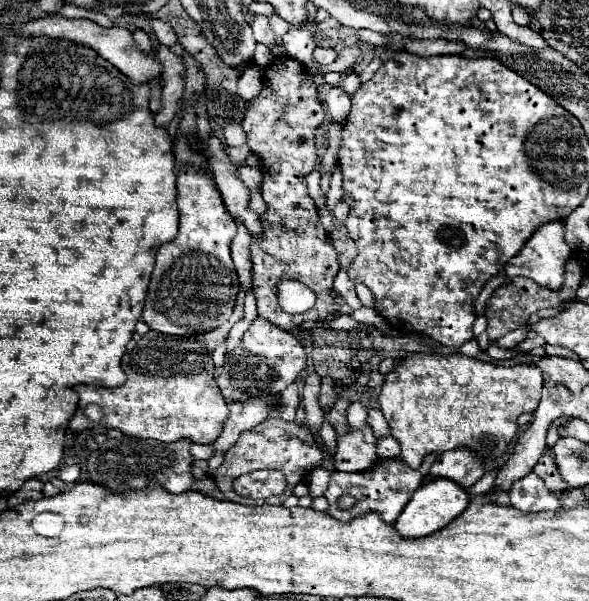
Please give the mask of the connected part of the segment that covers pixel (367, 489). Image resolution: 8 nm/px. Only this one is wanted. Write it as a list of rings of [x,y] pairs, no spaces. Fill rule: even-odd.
[[[425,458],[425,462],[421,464],[421,468],[413,470],[405,464],[393,464],[393,462],[383,462],[379,460],[377,466],[373,470],[369,470],[369,474],[345,474],[345,472],[333,472],[331,480],[329,480],[329,488],[325,490],[325,498],[329,502],[329,510],[327,514],[337,518],[339,522],[351,522],[357,516],[363,516],[367,512],[377,512],[385,524],[393,524],[393,518],[397,518],[397,514],[401,514],[401,510],[405,508],[405,502],[409,502],[413,490],[417,490],[417,486],[421,486],[423,478],[427,476],[431,464],[435,458]],[[341,494],[351,494],[357,498],[357,506],[351,510],[341,510],[337,508],[337,500]]]

